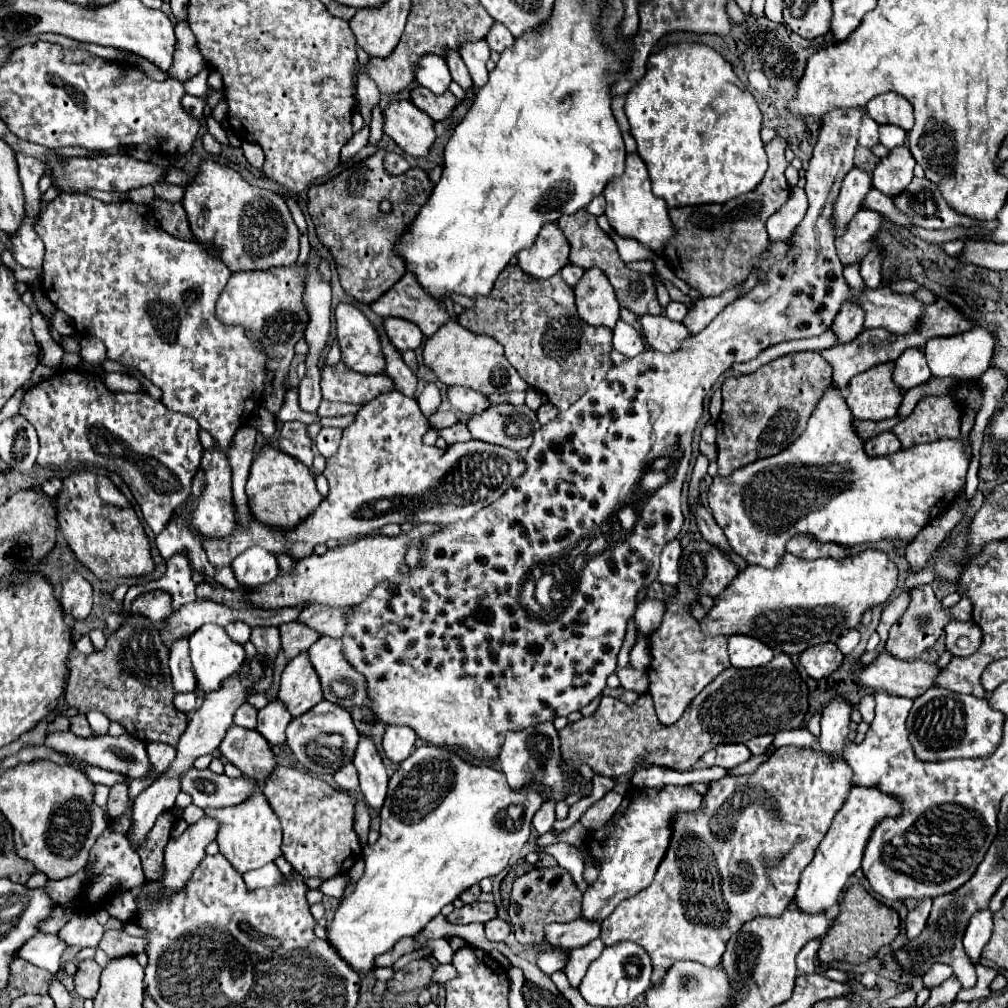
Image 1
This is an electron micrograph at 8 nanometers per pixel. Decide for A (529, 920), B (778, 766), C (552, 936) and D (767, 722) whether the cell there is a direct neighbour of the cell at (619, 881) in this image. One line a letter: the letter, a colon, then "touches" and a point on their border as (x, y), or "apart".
A: touches (581, 905)
B: touches (660, 862)
C: touches (590, 920)
D: touches (664, 767)

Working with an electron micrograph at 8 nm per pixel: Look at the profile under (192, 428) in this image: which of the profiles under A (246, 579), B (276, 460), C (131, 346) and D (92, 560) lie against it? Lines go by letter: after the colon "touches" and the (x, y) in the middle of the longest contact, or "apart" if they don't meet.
A: apart
B: apart
C: touches (180, 413)
D: touches (99, 470)

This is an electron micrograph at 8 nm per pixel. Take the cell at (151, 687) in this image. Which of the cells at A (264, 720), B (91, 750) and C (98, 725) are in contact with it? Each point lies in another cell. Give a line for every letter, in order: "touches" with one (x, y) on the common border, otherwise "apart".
A: apart
B: touches (135, 737)
C: touches (100, 712)

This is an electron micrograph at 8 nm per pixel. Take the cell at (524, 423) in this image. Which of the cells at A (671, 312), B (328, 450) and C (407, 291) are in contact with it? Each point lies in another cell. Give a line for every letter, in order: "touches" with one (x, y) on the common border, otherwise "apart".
A: apart
B: apart
C: apart

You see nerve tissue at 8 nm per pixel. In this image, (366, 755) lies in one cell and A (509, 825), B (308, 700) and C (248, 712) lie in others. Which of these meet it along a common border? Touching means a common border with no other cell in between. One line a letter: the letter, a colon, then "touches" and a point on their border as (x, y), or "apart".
A: touches (386, 794)
B: apart
C: apart

